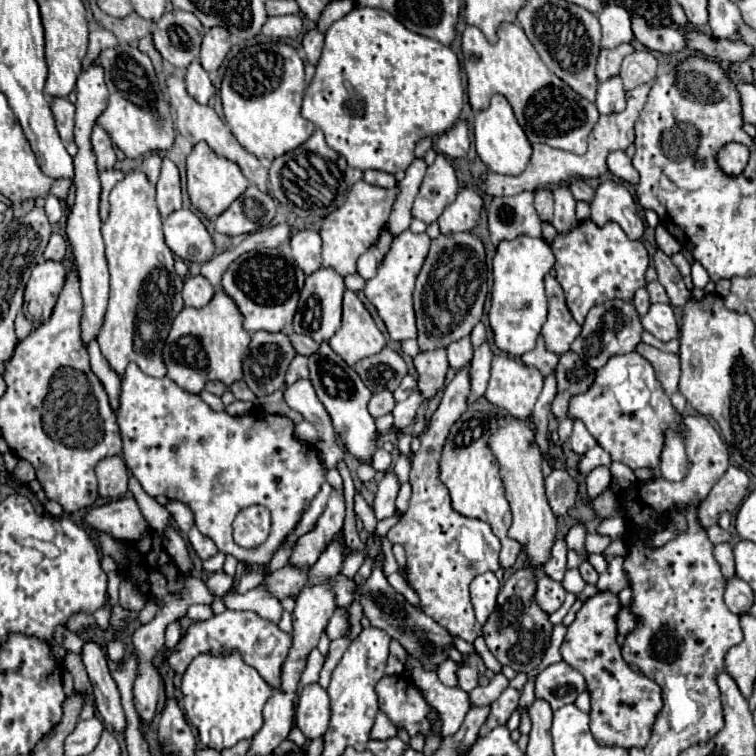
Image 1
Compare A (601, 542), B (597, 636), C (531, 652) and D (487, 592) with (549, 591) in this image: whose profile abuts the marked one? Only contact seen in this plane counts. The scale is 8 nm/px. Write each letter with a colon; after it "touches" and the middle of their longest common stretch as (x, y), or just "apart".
A: apart
B: apart
C: touches (536, 596)
D: apart

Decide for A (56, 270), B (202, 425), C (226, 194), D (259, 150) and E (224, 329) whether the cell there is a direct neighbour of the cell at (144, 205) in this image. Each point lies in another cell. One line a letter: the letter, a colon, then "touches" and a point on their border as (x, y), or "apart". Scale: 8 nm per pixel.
A: apart
B: touches (141, 370)
C: apart
D: apart
E: touches (165, 340)

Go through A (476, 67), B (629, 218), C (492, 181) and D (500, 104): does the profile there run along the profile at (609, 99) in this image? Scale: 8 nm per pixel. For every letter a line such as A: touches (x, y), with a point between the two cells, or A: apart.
A: touches (596, 108)
B: apart
C: touches (620, 111)
D: apart

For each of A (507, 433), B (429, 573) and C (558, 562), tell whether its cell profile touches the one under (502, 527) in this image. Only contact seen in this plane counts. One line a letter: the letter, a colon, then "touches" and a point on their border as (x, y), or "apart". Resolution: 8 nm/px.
A: touches (502, 485)
B: touches (450, 499)
C: apart

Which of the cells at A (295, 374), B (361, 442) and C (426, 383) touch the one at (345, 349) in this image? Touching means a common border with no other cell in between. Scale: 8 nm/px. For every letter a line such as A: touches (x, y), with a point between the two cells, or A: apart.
A: apart
B: touches (339, 355)
C: apart

